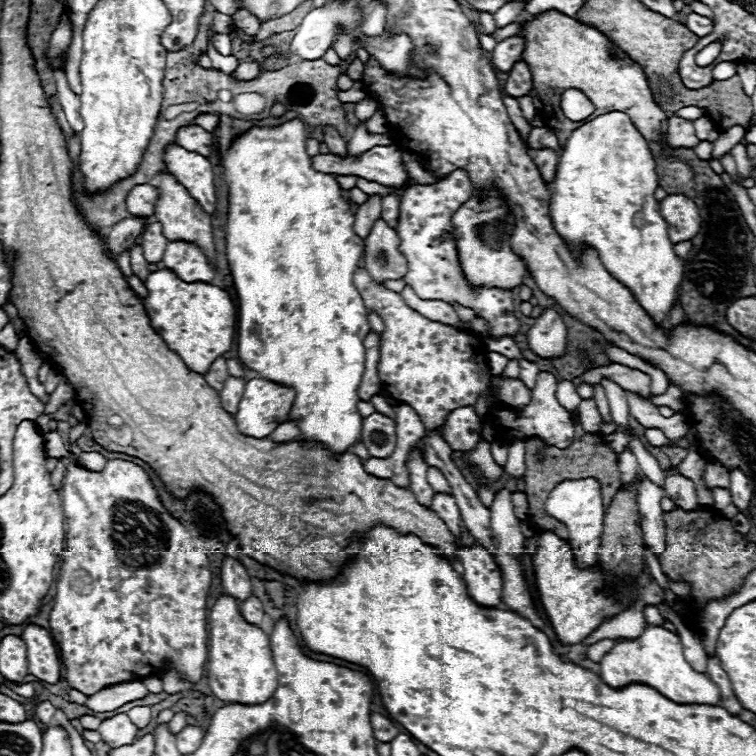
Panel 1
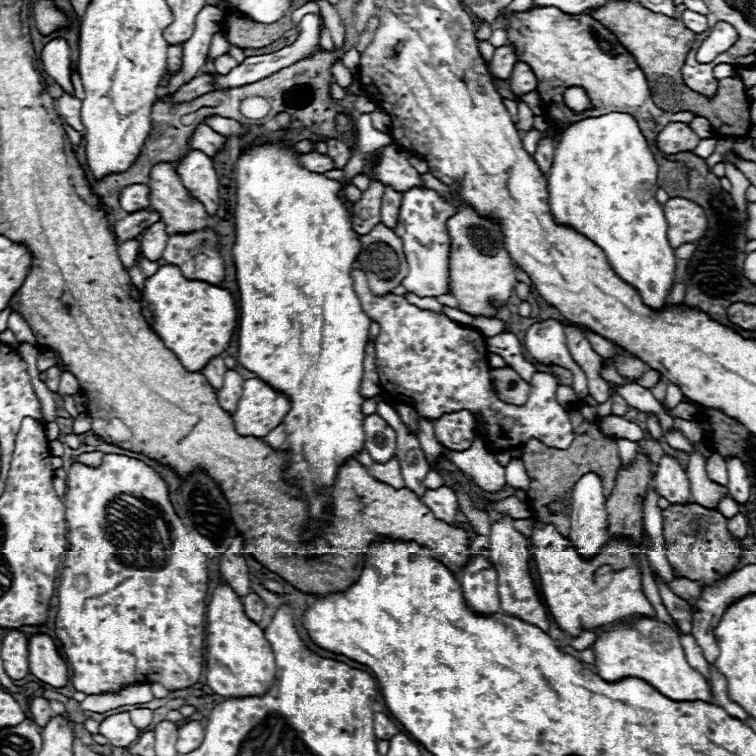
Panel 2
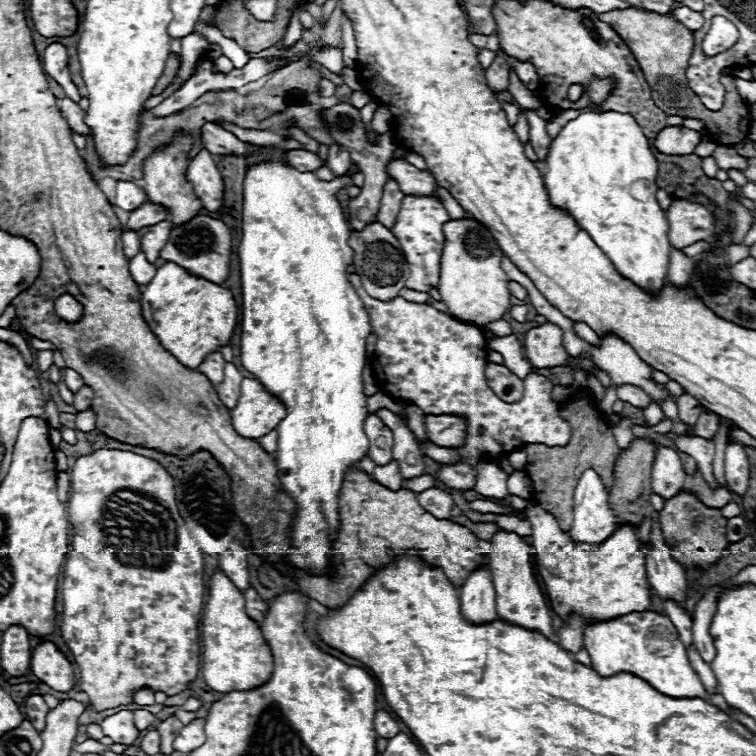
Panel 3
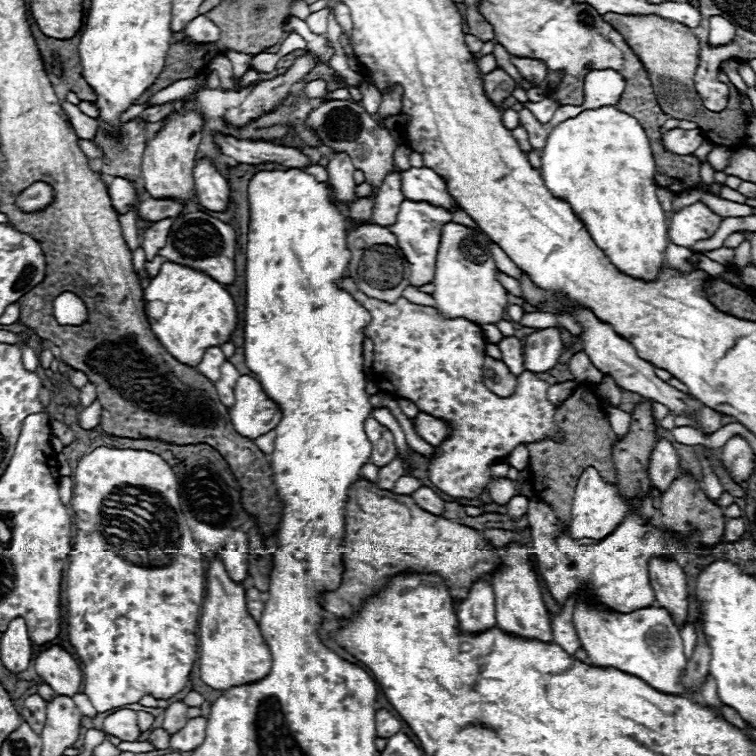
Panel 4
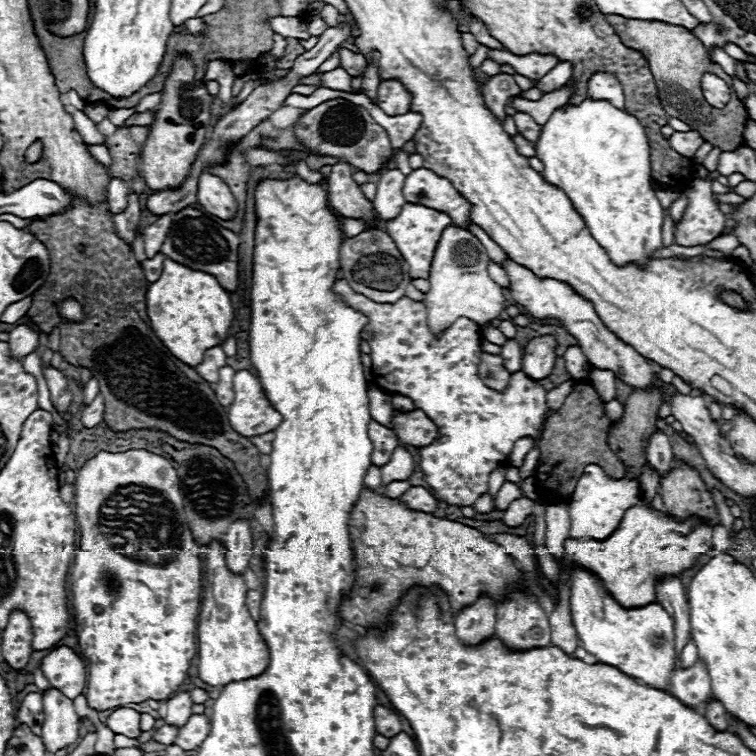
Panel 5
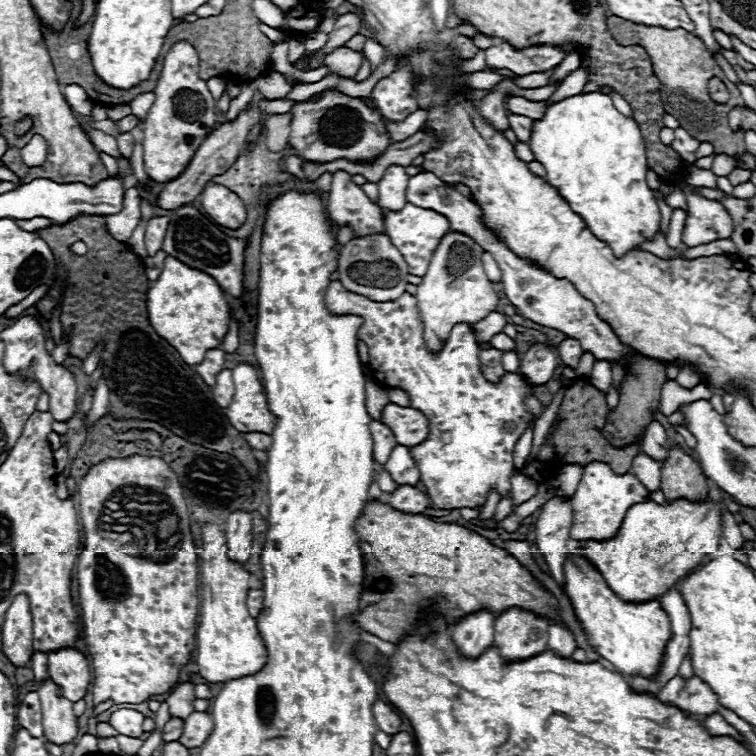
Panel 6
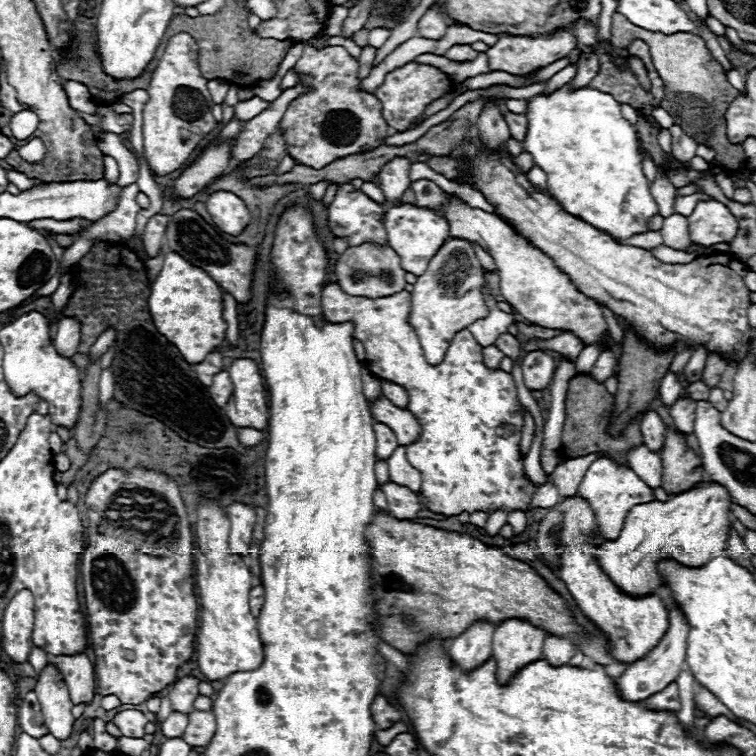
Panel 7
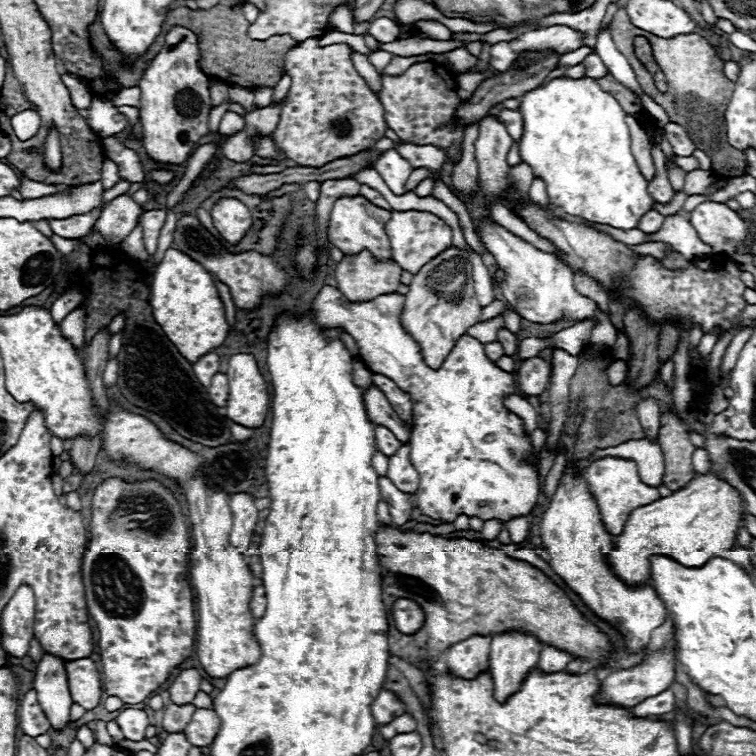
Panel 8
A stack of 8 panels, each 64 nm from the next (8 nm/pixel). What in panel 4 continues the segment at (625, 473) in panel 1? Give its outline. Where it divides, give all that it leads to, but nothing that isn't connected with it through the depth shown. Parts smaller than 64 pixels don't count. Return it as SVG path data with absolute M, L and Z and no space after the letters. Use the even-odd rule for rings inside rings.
M606 406L606 418L618 436L624 436L628 432L630 416L624 410L620 410L618 406Z

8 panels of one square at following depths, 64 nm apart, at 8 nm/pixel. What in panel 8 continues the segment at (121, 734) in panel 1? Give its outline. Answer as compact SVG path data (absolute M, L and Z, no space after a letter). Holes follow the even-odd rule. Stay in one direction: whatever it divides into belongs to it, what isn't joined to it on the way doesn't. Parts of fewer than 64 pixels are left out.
M126 708L124 712L120 712L116 722L122 728L124 738L134 740L134 742L144 740L144 730L150 726L148 714L144 710L138 710L138 708Z

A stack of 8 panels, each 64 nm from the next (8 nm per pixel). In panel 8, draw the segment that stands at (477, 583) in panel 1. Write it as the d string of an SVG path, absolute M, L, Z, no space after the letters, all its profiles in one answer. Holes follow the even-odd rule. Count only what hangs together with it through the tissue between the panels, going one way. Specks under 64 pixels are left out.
M472 636L470 640L454 644L444 660L448 672L452 672L458 678L472 680L480 672L486 672L488 668L488 654L490 654L490 638L488 636Z

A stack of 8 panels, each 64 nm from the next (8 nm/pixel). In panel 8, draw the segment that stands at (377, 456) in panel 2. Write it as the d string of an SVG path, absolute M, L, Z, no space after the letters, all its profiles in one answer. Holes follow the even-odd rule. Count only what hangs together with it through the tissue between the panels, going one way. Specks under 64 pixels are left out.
M384 426L374 428L374 438L376 438L376 448L386 456L392 456L402 446L402 442Z

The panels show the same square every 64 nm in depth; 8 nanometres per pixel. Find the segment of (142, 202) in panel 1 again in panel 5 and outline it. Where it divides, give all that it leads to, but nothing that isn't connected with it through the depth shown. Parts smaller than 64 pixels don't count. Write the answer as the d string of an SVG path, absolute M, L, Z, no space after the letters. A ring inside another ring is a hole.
M112 178L112 180L108 182L108 186L106 186L106 204L108 204L108 210L110 210L112 214L124 212L128 194L130 194L130 190L126 188L124 180Z

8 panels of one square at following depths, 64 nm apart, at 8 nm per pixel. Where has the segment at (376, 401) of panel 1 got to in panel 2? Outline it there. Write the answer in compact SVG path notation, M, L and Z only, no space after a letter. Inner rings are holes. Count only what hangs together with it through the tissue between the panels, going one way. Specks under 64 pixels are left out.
M378 402L378 416L382 416L396 432L396 458L400 462L402 468L402 476L406 482L406 488L410 488L414 494L422 496L428 488L422 486L424 476L428 474L430 466L426 462L426 456L418 444L418 438L412 436L408 432L408 428L404 426L404 422L400 420L398 412L386 404L386 402Z

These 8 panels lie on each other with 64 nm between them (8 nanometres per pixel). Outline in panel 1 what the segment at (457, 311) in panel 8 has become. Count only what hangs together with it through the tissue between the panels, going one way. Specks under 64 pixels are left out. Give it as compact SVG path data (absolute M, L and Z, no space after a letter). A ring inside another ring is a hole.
M492 192L482 204L476 196L472 196L458 212L452 216L452 234L458 250L458 260L464 278L472 286L484 286L484 288L516 288L522 284L526 276L526 266L522 258L518 258L510 250L510 232L514 220L506 216L506 204L498 196L498 192Z

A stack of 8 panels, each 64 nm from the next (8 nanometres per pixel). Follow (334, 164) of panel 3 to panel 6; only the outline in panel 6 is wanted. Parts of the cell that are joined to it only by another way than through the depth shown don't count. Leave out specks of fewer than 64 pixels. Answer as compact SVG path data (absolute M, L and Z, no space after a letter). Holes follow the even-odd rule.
M336 172L332 176L326 212L336 228L350 226L354 230L354 238L384 234L382 208L376 202L372 202L346 172Z

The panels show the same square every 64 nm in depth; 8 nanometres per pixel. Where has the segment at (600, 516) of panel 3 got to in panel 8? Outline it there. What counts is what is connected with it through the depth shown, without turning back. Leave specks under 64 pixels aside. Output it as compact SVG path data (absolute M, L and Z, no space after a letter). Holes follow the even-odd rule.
M606 456L606 458L600 458L600 460L594 460L588 468L586 468L586 482L590 484L590 492L592 496L596 498L596 504L600 508L600 514L602 514L602 522L606 526L606 530L612 534L612 536L620 536L622 530L624 530L624 524L630 516L632 510L640 508L640 506L646 506L646 504L652 504L654 500L660 498L658 494L658 488L654 486L648 486L640 480L638 476L638 468L636 468L636 462L634 460L628 460L628 458L616 458L616 456Z

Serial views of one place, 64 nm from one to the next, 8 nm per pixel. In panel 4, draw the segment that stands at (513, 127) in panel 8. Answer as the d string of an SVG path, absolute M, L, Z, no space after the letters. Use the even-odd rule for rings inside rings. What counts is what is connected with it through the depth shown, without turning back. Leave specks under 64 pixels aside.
M522 108L522 110L518 112L518 116L520 116L520 126L524 126L526 132L528 132L528 138L530 138L532 148L534 148L534 150L540 150L542 144L546 142L546 132L548 132L548 130L546 130L546 128L532 116L532 112L526 110L526 108Z

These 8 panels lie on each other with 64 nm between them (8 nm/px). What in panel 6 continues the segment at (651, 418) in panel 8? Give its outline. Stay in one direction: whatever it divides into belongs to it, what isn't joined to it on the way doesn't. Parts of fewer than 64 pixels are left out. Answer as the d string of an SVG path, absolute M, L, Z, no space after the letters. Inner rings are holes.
M652 420L642 436L642 452L646 452L648 456L654 456L654 460L664 462L666 452L668 452L668 436L664 426L658 420Z

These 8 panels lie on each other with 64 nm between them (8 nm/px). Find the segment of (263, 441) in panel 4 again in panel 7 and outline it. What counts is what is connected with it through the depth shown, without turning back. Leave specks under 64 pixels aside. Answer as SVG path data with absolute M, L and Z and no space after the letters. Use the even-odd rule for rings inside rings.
M236 428L236 434L238 434L240 444L244 444L244 446L254 446L264 438L264 434L254 428Z

